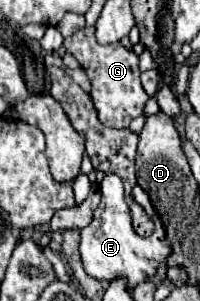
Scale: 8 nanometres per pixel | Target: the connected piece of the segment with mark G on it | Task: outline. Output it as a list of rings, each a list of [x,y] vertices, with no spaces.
[[[85,27],[67,37],[63,45],[81,63],[91,79],[91,99],[95,103],[99,121],[107,127],[129,127],[129,123],[143,113],[143,105],[149,99],[139,81],[139,57],[121,43],[99,45],[93,27]]]

